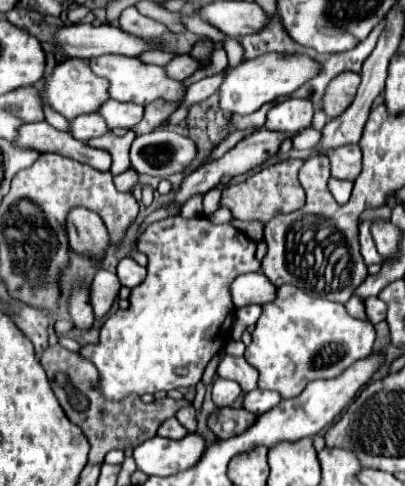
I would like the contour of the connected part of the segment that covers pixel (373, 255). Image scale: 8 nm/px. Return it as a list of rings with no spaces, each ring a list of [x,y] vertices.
[[[363,222],[359,230],[359,242],[361,242],[361,254],[365,258],[365,264],[381,264],[383,256],[379,256],[373,236],[371,236],[371,222]]]

